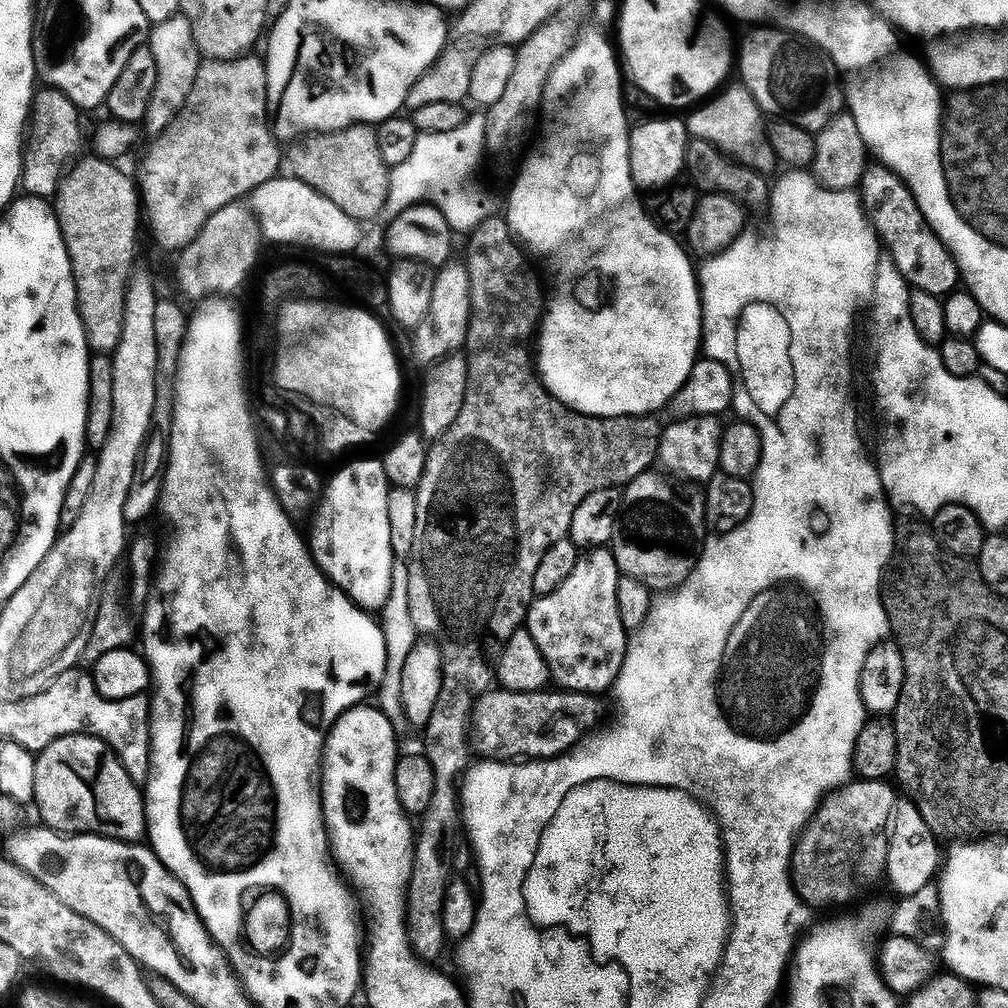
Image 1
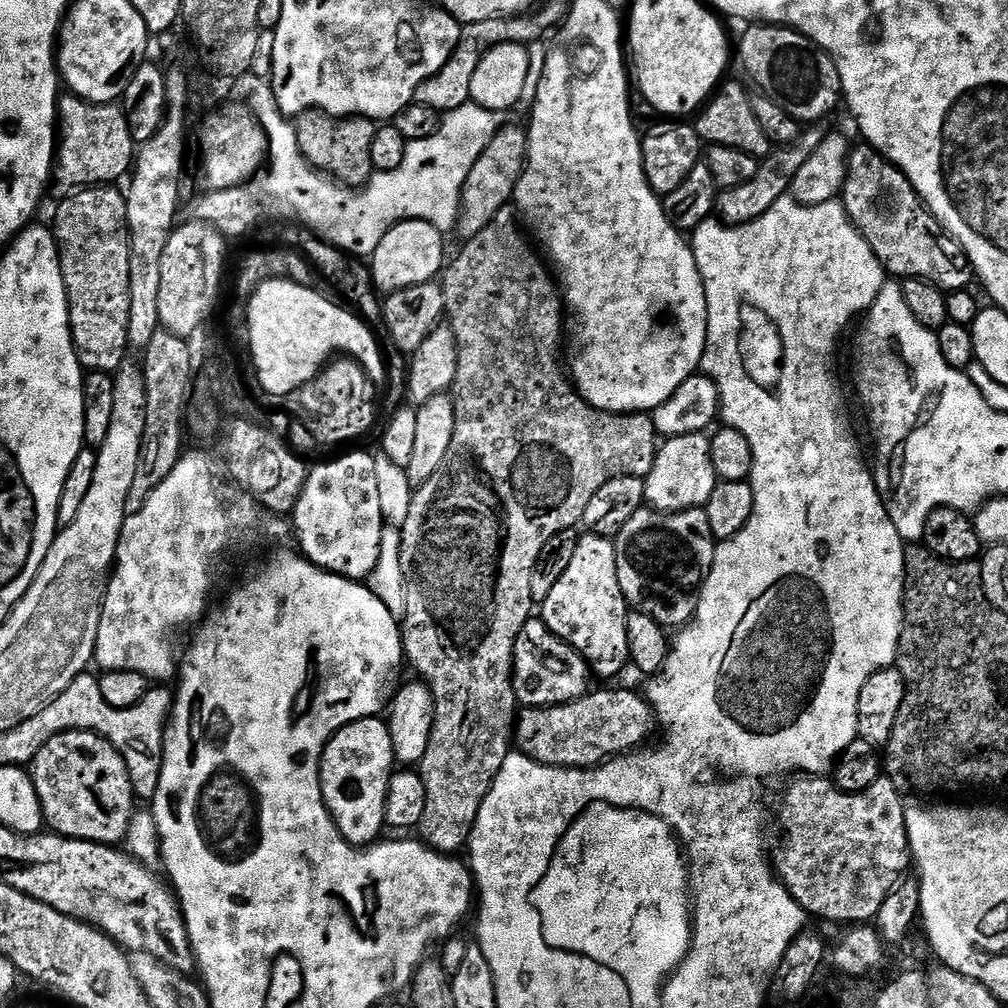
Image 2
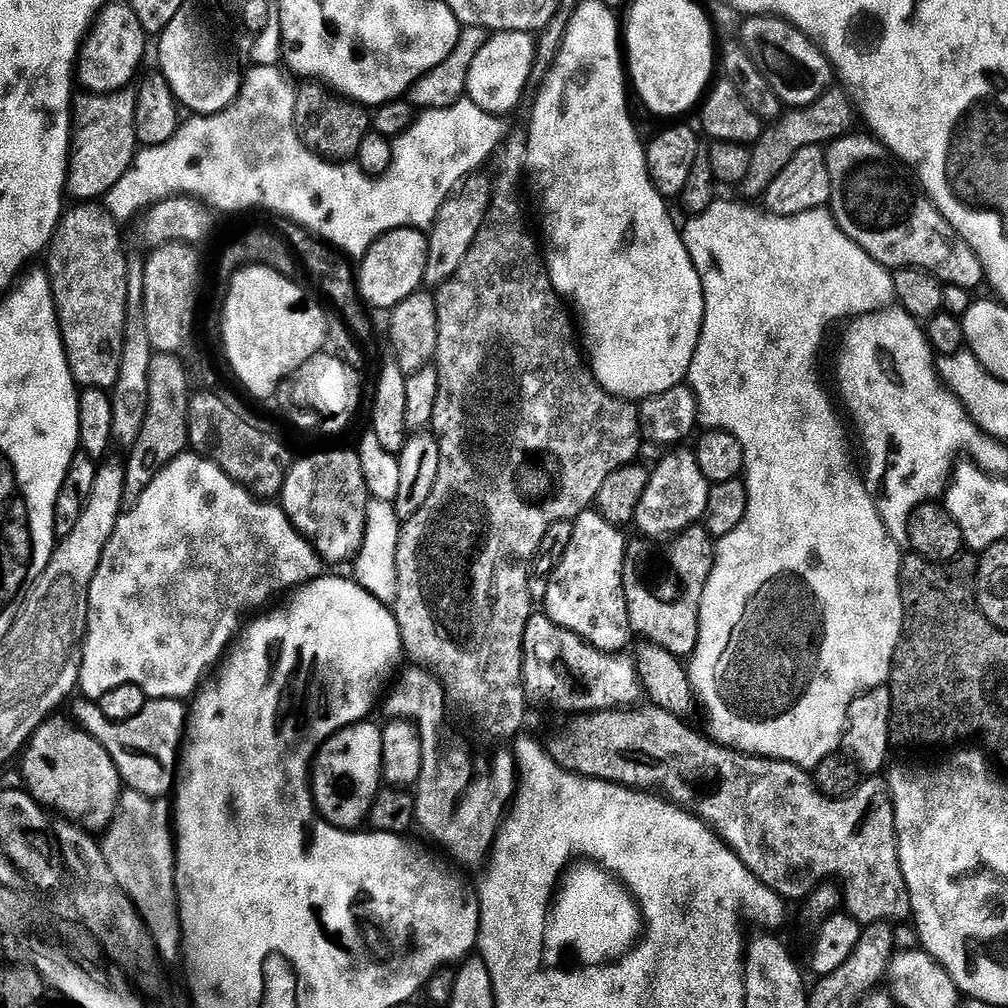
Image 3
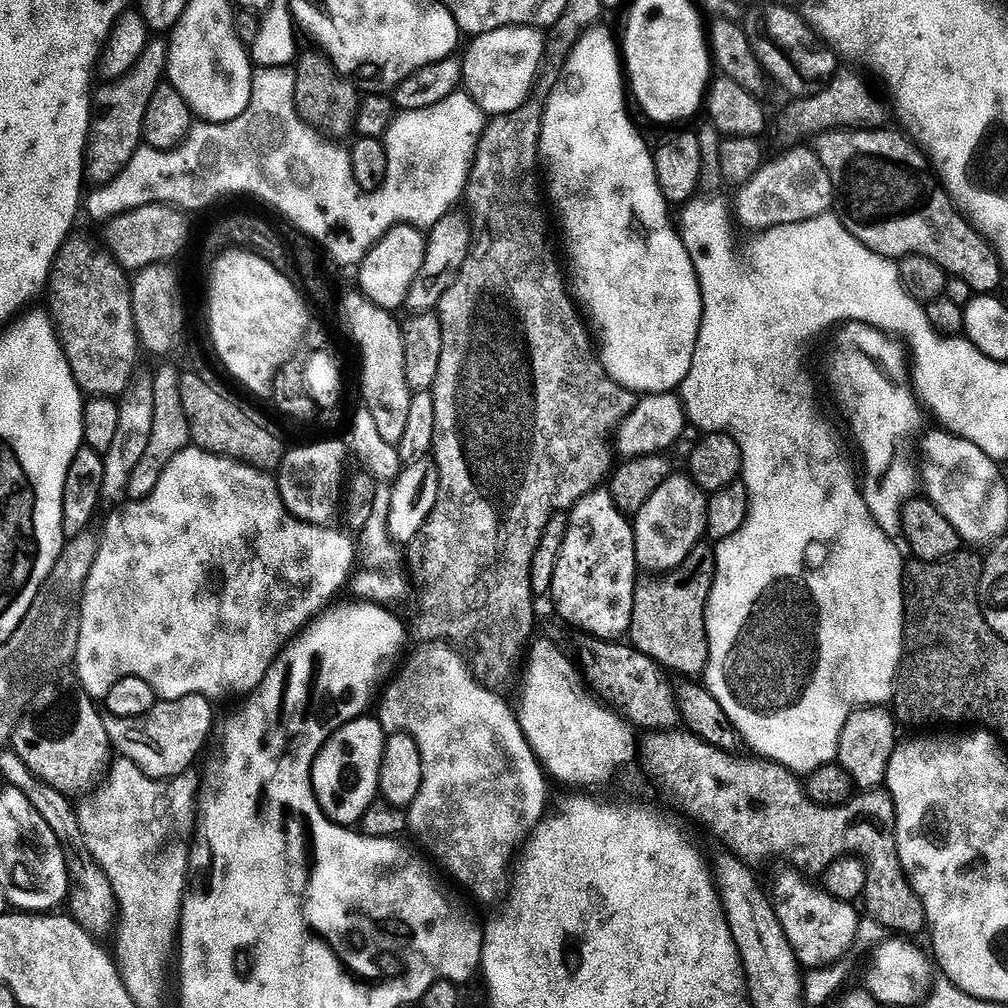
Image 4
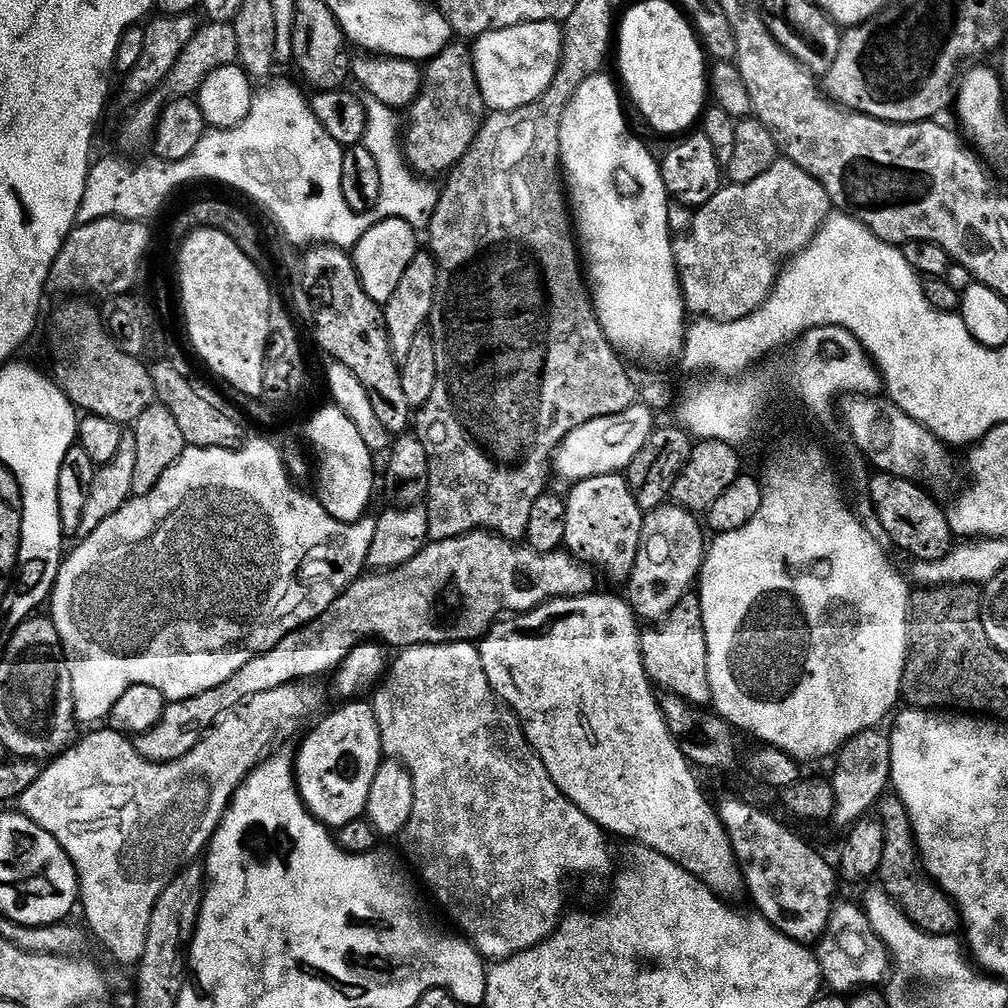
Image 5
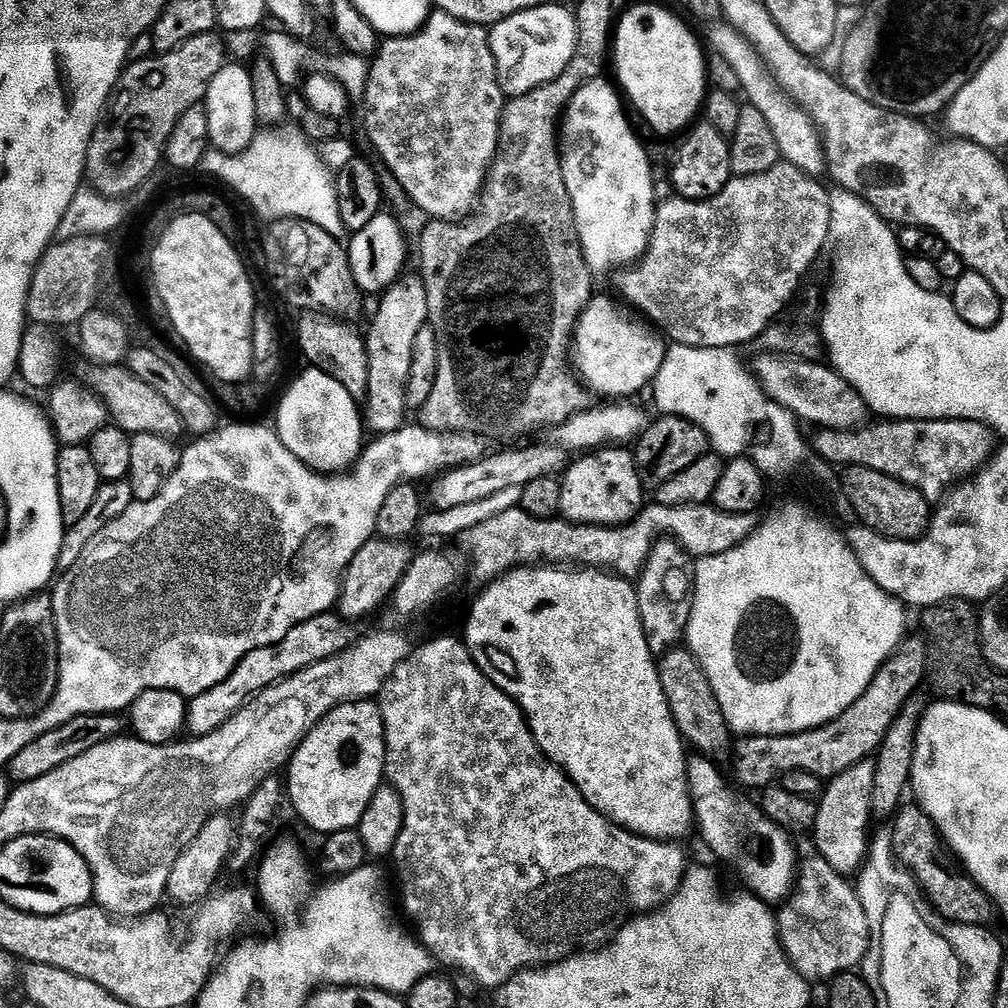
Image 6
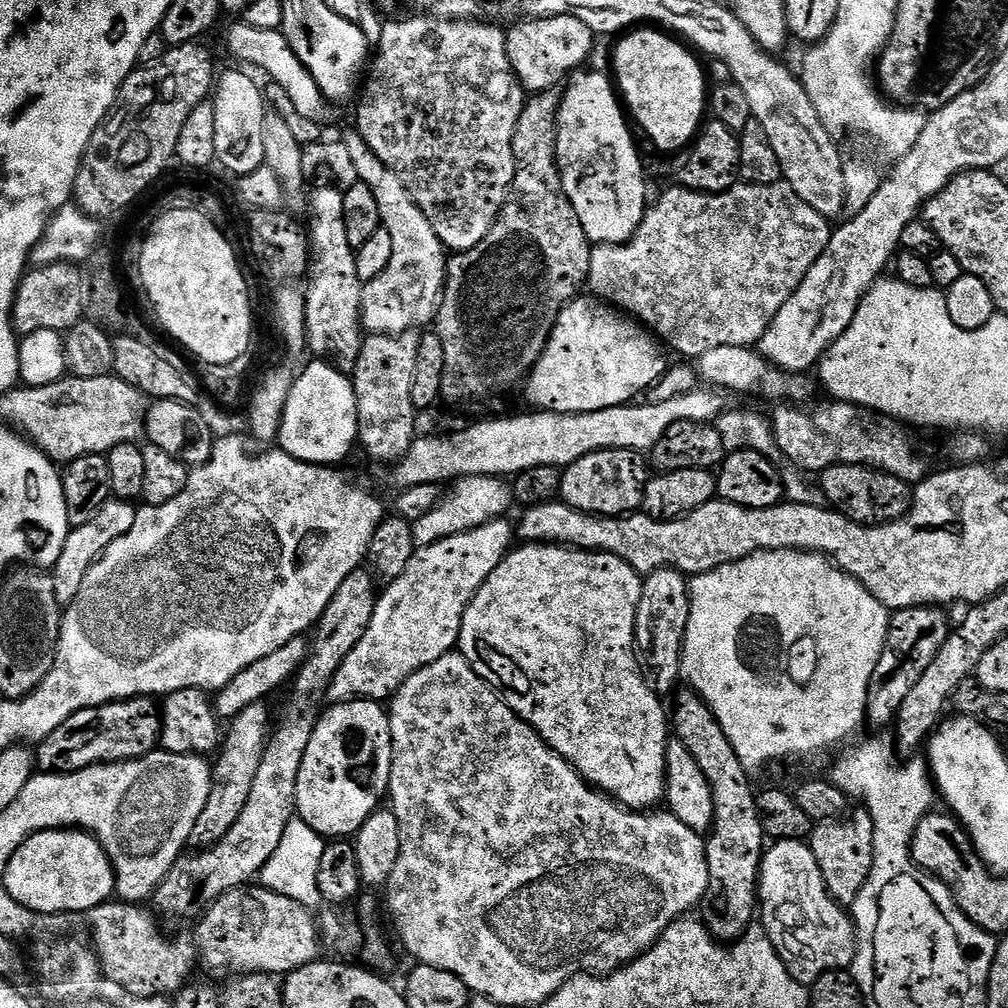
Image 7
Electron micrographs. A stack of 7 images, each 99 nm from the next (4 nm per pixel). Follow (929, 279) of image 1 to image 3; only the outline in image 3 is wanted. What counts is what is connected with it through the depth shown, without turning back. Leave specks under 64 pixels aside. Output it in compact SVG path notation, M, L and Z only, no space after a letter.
M849 134L831 141L827 145L826 155L828 169L832 179L832 199L830 215L836 219L836 225L847 234L870 258L878 261L883 268L895 270L898 268L921 268L932 272L945 285L953 289L967 288L976 290L985 283L984 266L978 254L950 226L944 215L936 209L936 203L921 194L915 187L904 181L904 176L895 168L897 157L889 151L885 144L880 143L875 136Z

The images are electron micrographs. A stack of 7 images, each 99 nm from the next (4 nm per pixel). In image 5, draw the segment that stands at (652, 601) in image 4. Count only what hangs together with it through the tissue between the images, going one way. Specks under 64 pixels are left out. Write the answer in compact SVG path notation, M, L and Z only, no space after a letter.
M685 594L667 617L640 633L640 653L649 680L657 689L677 696L689 706L712 704L712 687L708 673L708 647L704 638L704 623L700 613L700 597Z

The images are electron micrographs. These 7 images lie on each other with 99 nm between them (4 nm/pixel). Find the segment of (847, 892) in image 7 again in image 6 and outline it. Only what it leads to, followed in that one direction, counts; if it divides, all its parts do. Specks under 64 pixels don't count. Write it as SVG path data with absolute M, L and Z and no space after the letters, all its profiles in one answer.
M872 758L864 759L850 766L844 773L827 781L822 795L818 800L816 811L815 851L827 864L848 878L861 871L864 855L868 852L868 823L874 820L872 810L872 795L874 794L877 761Z

